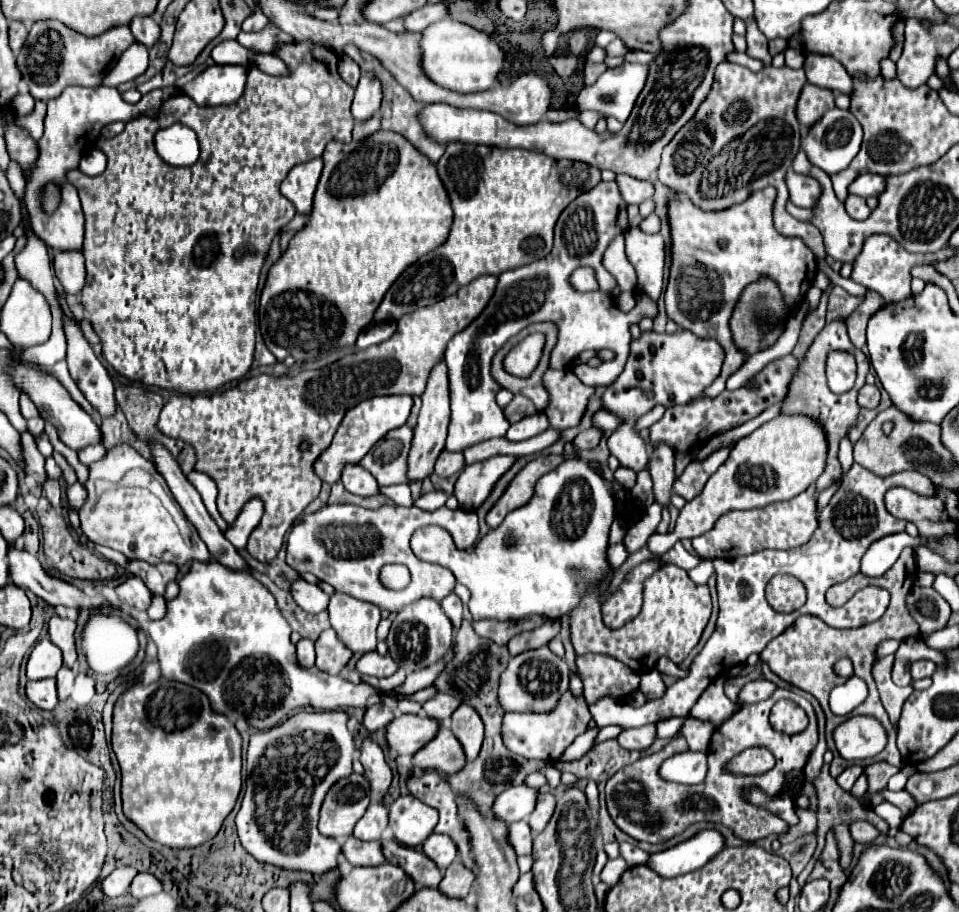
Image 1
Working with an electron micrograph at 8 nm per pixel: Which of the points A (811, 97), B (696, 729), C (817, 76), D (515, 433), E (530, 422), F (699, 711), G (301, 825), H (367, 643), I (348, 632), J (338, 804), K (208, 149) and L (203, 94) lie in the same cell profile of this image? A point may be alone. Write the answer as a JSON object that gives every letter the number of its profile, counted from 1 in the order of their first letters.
{"A":1,"B":2,"C":3,"D":4,"E":4,"F":5,"G":6,"H":7,"I":7,"J":8,"K":9,"L":10}

